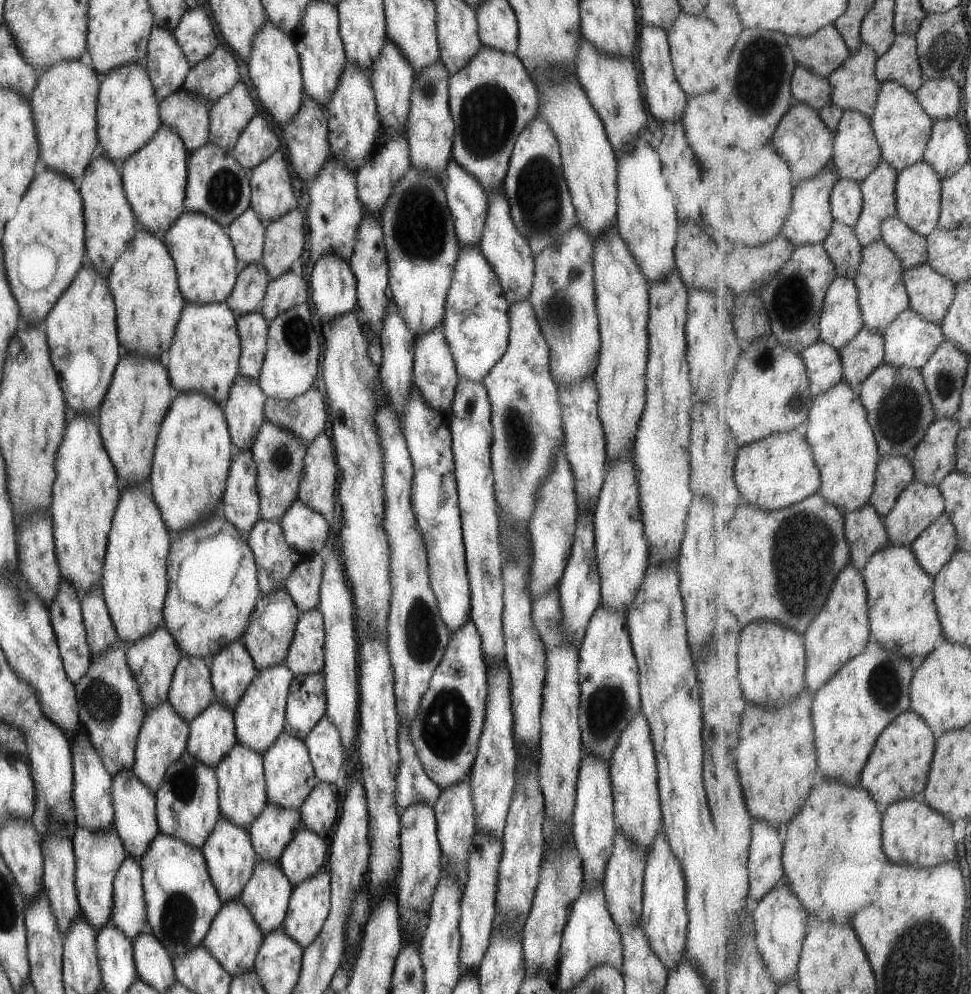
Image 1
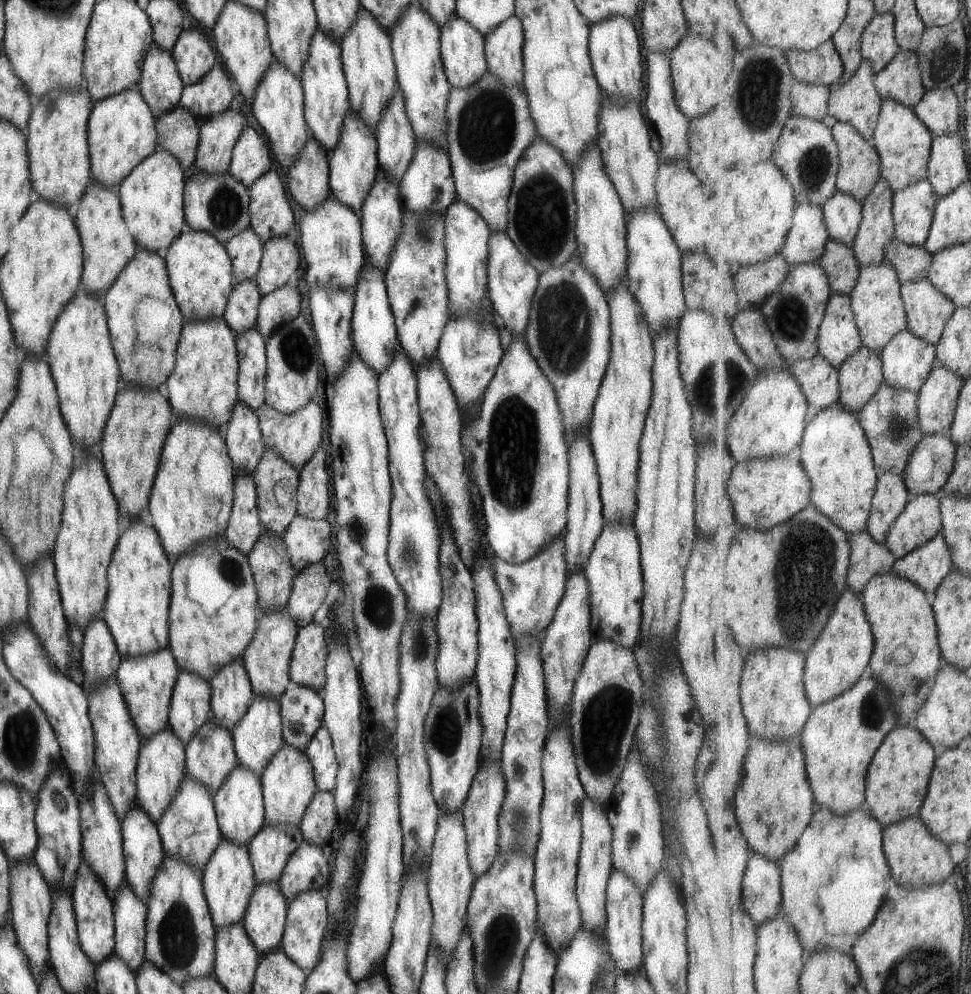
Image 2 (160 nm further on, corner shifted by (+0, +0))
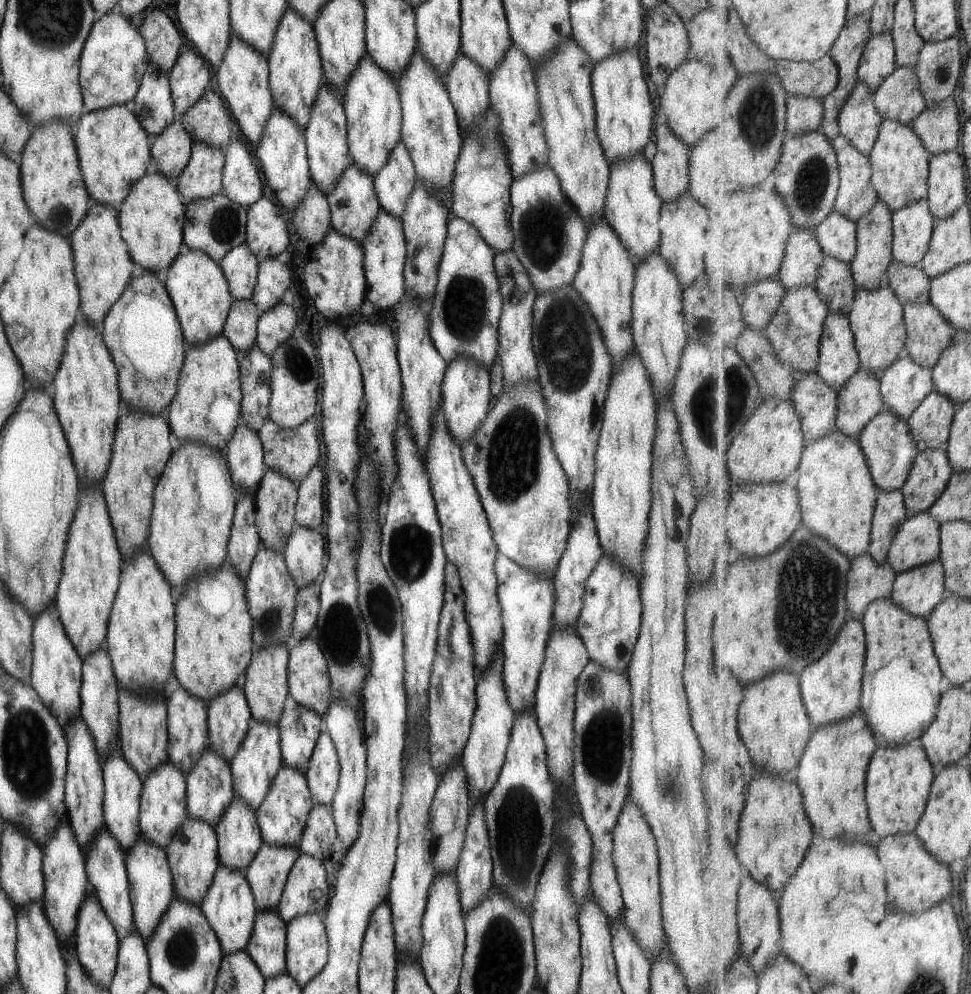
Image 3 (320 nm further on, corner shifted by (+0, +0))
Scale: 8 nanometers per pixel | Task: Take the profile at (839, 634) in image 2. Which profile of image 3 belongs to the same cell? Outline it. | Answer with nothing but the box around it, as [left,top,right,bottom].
[800,616,867,728]

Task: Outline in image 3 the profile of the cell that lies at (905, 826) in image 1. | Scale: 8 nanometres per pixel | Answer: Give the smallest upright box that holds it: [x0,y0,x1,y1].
[879,832,951,912]

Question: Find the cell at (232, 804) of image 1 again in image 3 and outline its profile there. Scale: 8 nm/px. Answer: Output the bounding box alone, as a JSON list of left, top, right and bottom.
[214,798,261,871]

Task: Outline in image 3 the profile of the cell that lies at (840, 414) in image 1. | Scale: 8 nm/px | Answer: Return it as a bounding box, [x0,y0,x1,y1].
[789,427,879,560]

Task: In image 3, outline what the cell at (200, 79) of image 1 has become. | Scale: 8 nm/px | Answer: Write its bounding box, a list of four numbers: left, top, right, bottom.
[179,79,230,150]

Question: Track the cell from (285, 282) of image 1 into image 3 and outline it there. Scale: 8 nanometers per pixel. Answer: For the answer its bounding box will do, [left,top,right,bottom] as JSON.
[255,301,296,357]

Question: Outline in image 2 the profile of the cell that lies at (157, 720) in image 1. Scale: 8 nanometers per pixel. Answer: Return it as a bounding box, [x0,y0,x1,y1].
[135,726,184,823]

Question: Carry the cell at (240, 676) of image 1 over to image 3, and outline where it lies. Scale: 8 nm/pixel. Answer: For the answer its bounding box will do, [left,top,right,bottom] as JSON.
[206,682,252,761]

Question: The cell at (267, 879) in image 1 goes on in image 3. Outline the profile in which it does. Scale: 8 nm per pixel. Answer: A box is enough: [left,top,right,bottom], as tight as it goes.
[244,908,285,978]

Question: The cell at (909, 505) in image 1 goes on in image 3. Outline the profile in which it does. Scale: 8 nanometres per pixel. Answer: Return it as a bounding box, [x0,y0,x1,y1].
[888,512,940,574]

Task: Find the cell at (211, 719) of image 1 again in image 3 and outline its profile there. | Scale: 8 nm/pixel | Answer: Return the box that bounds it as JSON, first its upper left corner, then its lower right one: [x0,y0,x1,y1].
[185,746,234,826]

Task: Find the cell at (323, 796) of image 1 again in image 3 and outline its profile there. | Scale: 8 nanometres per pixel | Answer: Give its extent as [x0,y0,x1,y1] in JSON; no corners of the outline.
[298,804,336,861]

